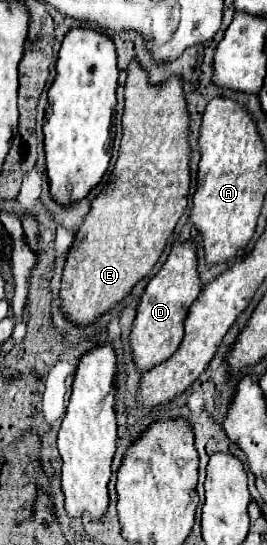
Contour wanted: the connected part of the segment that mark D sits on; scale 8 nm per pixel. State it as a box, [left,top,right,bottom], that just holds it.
[130,244,202,372]

